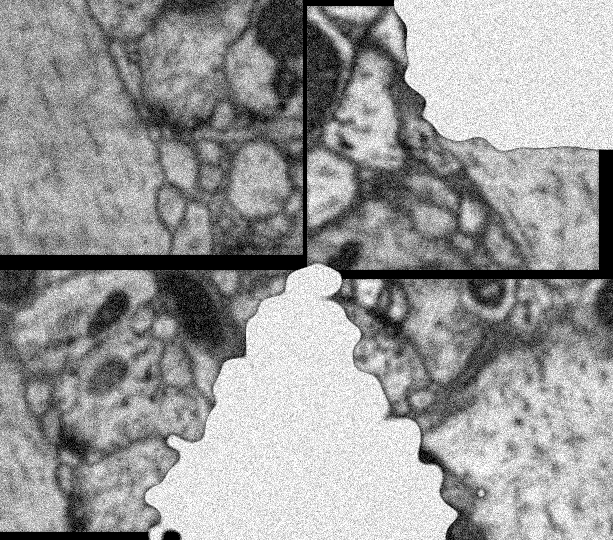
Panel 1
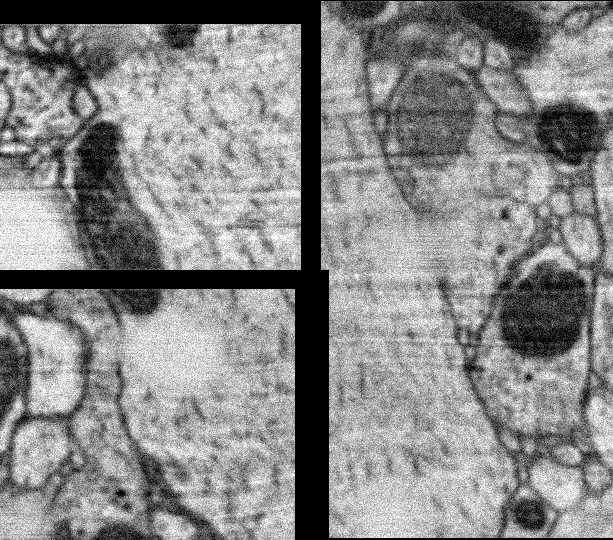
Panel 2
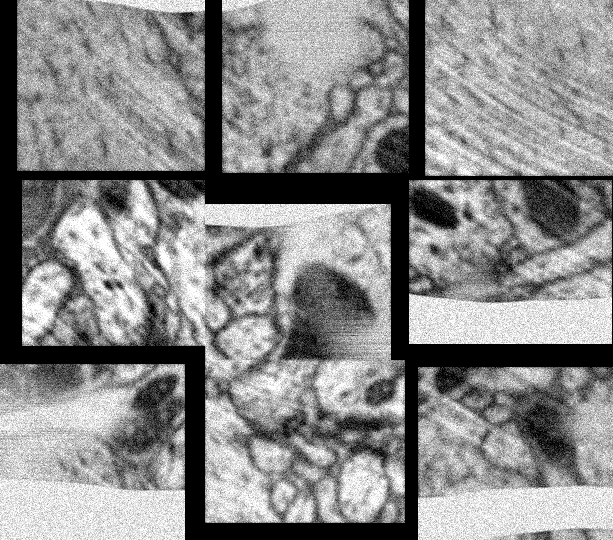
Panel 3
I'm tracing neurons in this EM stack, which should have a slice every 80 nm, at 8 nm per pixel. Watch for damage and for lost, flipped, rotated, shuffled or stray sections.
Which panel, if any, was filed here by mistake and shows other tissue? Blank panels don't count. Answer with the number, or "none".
none

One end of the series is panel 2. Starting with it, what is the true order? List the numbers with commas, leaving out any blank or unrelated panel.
2, 1, 3

